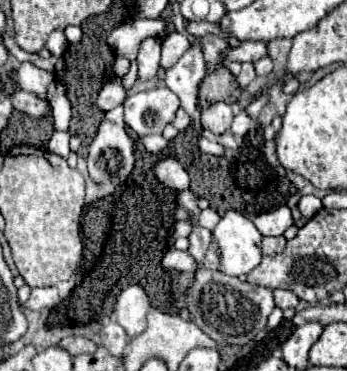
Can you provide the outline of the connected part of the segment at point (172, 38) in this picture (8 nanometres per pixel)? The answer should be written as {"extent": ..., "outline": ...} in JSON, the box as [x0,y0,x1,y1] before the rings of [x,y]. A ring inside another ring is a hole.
{"extent":[160,33,190,69],"outline":[[[170,33],[162,41],[162,61],[160,61],[160,67],[170,69],[188,49],[190,49],[190,41],[188,41],[186,35]]]}

